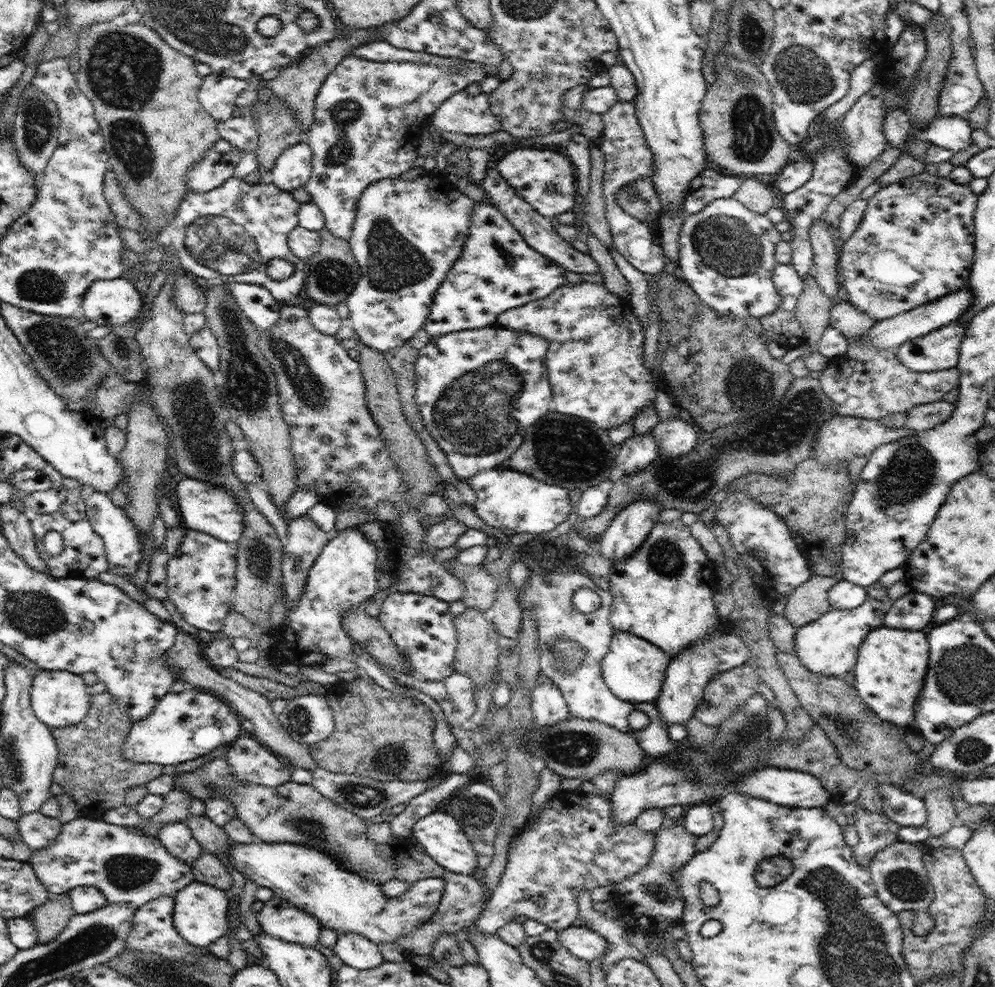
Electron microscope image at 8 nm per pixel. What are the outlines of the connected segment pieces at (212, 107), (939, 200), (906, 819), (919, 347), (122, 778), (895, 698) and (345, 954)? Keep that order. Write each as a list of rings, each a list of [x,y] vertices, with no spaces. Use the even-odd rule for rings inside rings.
[[[211,73],[203,78],[197,95],[209,115],[217,121],[225,121],[234,117],[234,102],[248,88],[244,79]]]
[[[927,170],[900,182],[880,187],[867,199],[860,226],[839,246],[842,296],[876,321],[892,318],[928,302],[957,292],[967,285],[975,253],[973,214],[978,194],[968,184],[958,184],[950,177],[934,176]]]
[[[880,784],[883,812],[889,820],[902,826],[923,826],[927,820],[927,808],[924,799],[914,796],[900,787]]]
[[[955,320],[926,336],[902,344],[896,350],[901,365],[916,372],[932,372],[955,368],[958,365],[960,344],[966,326]]]
[[[108,692],[94,693],[88,714],[78,724],[52,729],[58,758],[53,782],[60,784],[80,807],[82,815],[101,817],[111,807],[124,805],[126,790],[143,786],[162,774],[162,764],[137,763],[123,755],[123,744],[133,722],[130,715]]]
[[[882,626],[869,632],[864,638],[864,642],[859,646],[857,663],[853,668],[855,674],[856,690],[863,698],[872,712],[878,715],[878,718],[893,722],[904,728],[907,732],[917,732],[915,726],[914,705],[917,703],[919,694],[922,692],[924,680],[929,667],[929,644],[927,633],[922,630],[900,630]]]
[[[353,932],[338,934],[338,936],[339,939],[333,950],[347,966],[358,970],[368,970],[385,962],[377,944],[365,936]]]

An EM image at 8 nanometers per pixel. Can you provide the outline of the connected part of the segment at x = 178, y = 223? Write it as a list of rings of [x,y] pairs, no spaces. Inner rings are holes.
[[[230,177],[222,186],[210,192],[188,191],[184,200],[180,201],[177,213],[163,227],[160,238],[167,245],[174,246],[176,255],[180,257],[183,271],[208,280],[212,285],[225,282],[259,284],[267,288],[279,301],[290,304],[303,298],[305,261],[298,258],[287,243],[288,235],[299,225],[297,212],[301,203],[292,197],[290,192],[278,188],[274,183],[263,180],[248,183],[237,177]],[[283,258],[294,263],[296,270],[286,280],[272,280],[266,269],[270,260]]]

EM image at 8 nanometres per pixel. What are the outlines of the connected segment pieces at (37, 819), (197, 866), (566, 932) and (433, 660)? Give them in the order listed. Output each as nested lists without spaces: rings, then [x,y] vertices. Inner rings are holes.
[[[40,811],[22,815],[17,824],[22,841],[32,852],[52,847],[63,826],[60,819],[50,818]]]
[[[203,851],[192,865],[195,881],[208,884],[228,893],[233,879],[227,867],[214,855]]]
[[[572,924],[560,932],[559,939],[564,949],[588,963],[608,952],[608,941],[588,926]]]
[[[392,591],[384,600],[379,622],[388,631],[397,651],[405,656],[407,665],[411,668],[410,674],[427,681],[443,681],[454,672],[455,650],[457,647],[457,634],[454,628],[454,615],[448,610],[448,602],[438,600],[435,596],[424,596],[415,592]]]

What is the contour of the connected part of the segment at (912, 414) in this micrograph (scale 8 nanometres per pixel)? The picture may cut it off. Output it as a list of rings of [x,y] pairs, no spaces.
[[[938,401],[918,405],[912,407],[910,411],[906,411],[906,422],[902,427],[922,432],[946,422],[952,413],[954,413],[954,404],[950,404],[950,402]]]

